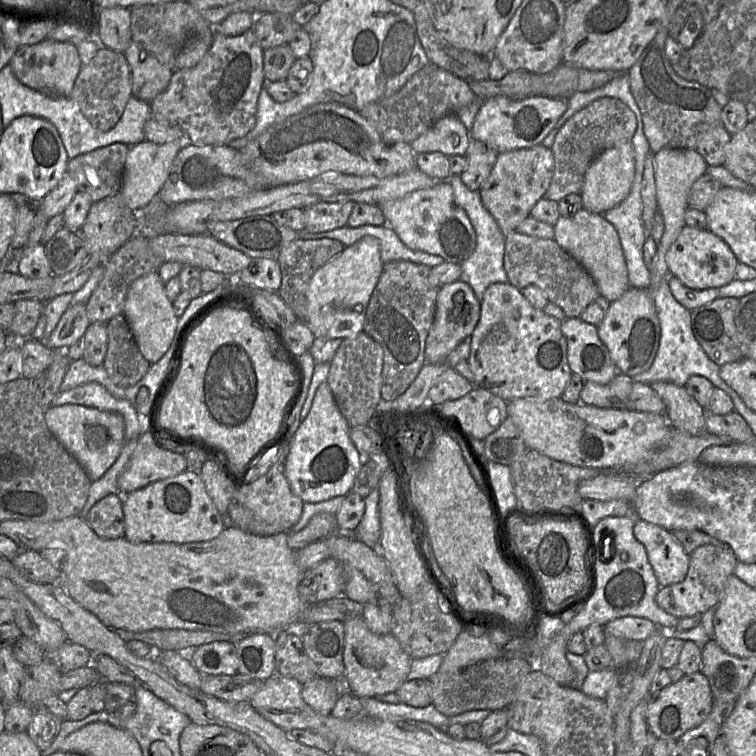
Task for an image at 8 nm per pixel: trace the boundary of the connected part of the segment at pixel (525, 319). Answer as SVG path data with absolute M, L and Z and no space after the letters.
M508 282L489 285L480 302L480 318L470 335L467 362L473 374L474 386L486 389L506 402L517 398L559 398L572 375L567 362L566 338L560 326L560 320L532 307L521 290Z

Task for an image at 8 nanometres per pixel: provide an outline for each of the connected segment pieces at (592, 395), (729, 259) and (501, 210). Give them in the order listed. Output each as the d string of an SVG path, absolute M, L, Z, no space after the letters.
M621 373L607 384L584 381L579 403L599 408L624 409L632 384L632 377Z
M686 225L682 228L678 238L670 246L666 254L666 264L670 276L678 278L686 287L697 290L726 286L735 279L736 267L738 263L739 261L732 252L731 248L723 239L716 236L709 230L700 230Z
M541 144L500 153L494 167L481 185L481 202L496 220L504 236L516 231L518 225L530 216L532 207L548 190L554 171L554 157L551 148Z

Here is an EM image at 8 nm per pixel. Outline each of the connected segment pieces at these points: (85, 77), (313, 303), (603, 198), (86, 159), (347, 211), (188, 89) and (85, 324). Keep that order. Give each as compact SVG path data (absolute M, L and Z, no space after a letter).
M101 47L91 61L82 66L70 94L89 123L102 132L117 124L131 96L131 71L125 56L106 47Z
M364 237L319 267L307 288L307 326L315 338L346 339L363 331L369 299L380 278L383 263L380 244L373 237Z
M630 141L620 142L600 153L587 169L580 196L583 209L603 214L627 198L635 177L635 154Z
M114 143L91 152L81 154L68 160L67 172L75 179L77 191L84 192L91 198L92 202L97 202L106 197L119 193L122 187L125 160L130 146L121 143Z
M352 201L319 202L305 208L305 231L320 233L346 226L355 204Z
M253 28L233 37L215 33L204 59L192 68L173 71L167 88L150 102L151 117L175 123L184 132L185 140L195 146L228 145L244 137L256 124L258 97L265 80L263 55Z
M76 304L67 307L56 327L53 329L45 345L54 350L68 348L82 338L87 328L92 324L87 317L86 304Z

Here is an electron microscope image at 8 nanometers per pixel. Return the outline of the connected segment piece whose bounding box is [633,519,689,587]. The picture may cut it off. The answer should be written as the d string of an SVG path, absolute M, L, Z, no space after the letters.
M636 519L633 535L645 547L648 561L660 587L684 580L689 566L689 554L670 531Z

